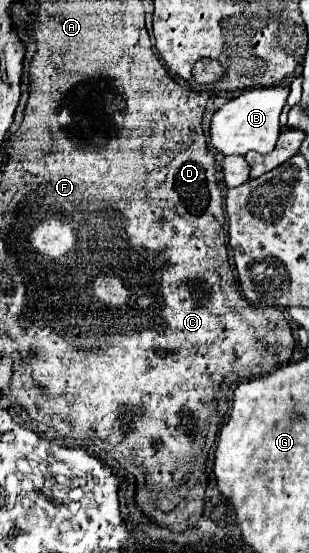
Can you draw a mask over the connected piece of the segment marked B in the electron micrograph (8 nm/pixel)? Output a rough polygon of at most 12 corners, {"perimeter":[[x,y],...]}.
{"perimeter":[[257,87],[211,117],[223,155],[271,153],[289,87]]}

